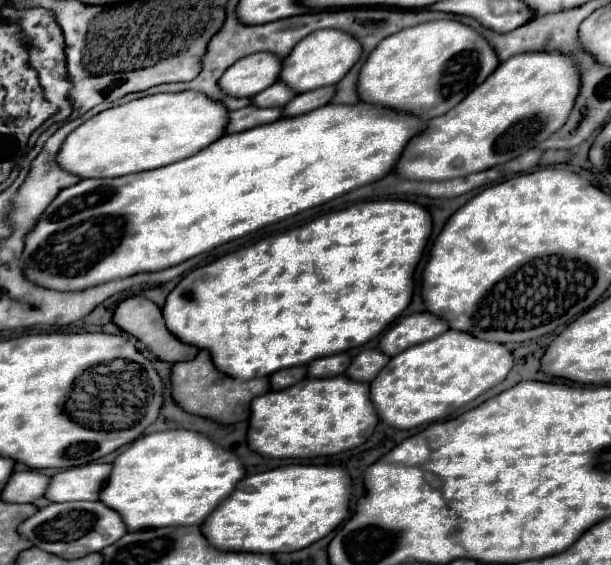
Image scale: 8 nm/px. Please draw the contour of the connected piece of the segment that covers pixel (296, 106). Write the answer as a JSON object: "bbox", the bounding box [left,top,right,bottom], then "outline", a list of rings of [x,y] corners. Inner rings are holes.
{"bbox":[284,86,334,118],"outline":[[[324,86],[324,88],[312,90],[312,92],[298,94],[296,98],[292,98],[292,102],[288,102],[284,106],[284,118],[292,118],[296,114],[316,110],[316,108],[328,104],[332,100],[332,96],[334,96],[334,86]]]}

